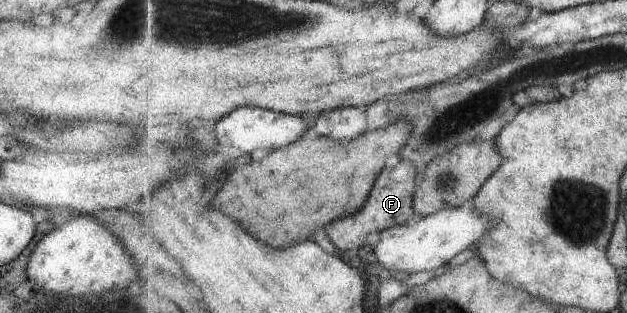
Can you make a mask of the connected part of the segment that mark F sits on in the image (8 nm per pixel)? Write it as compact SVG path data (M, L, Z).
M401 161L395 168L385 168L377 178L369 200L366 201L364 208L356 214L338 219L326 226L325 233L330 238L332 244L340 250L350 250L350 248L360 248L366 236L372 232L381 233L386 229L406 225L413 222L417 217L413 205L415 199L414 186L419 175L417 166L410 161Z

